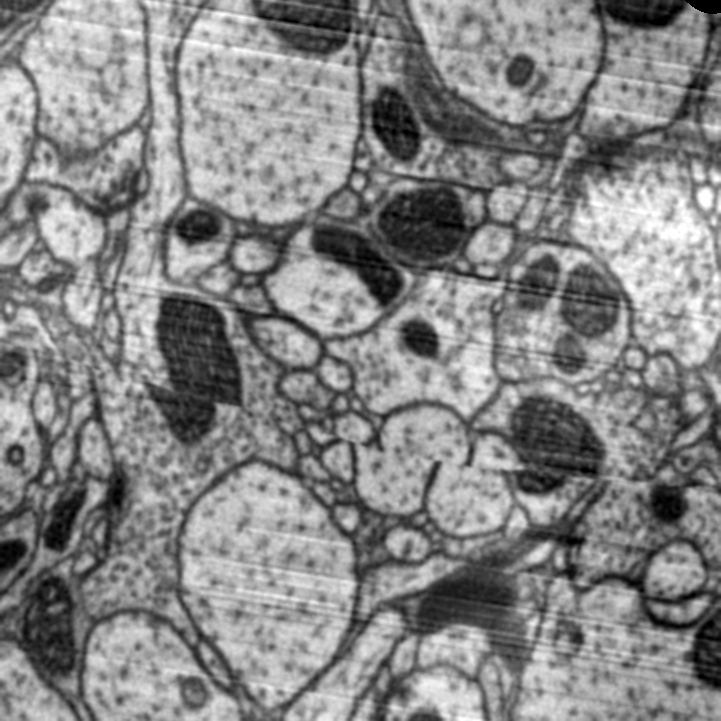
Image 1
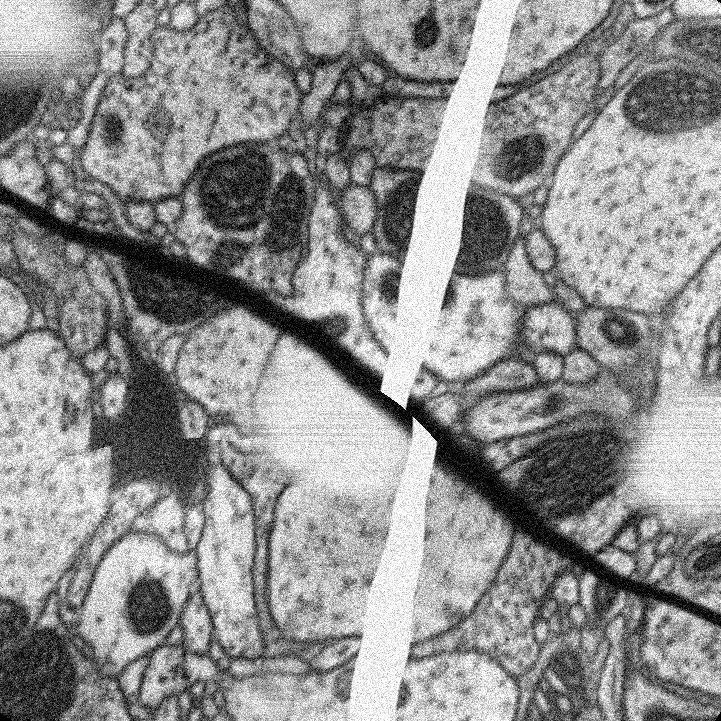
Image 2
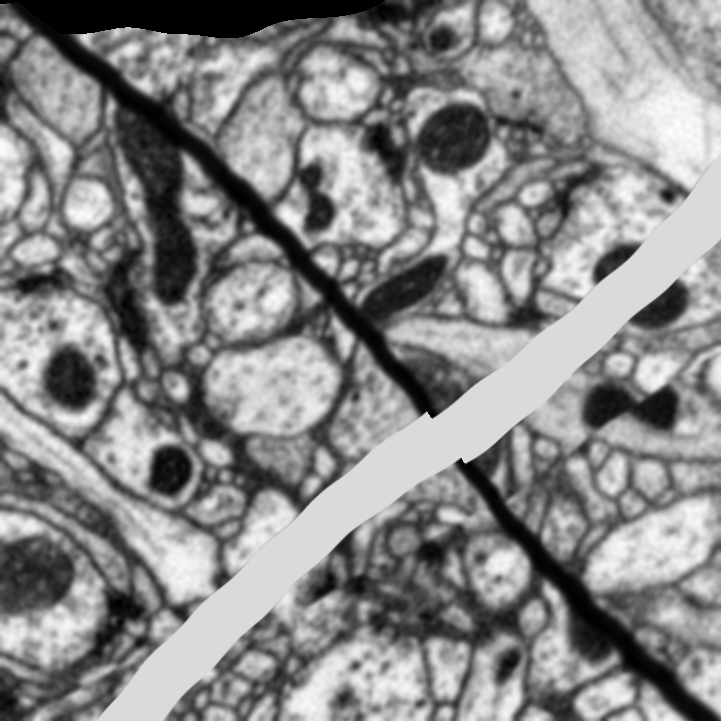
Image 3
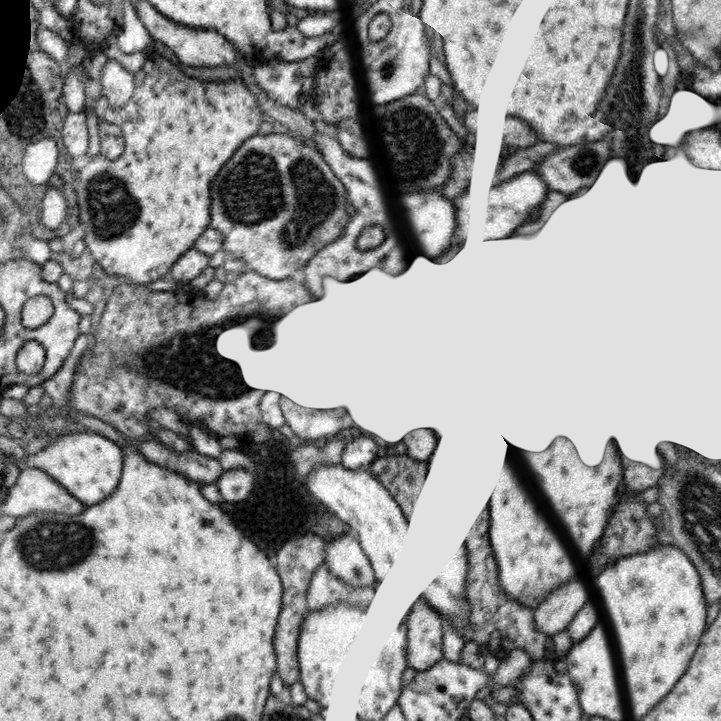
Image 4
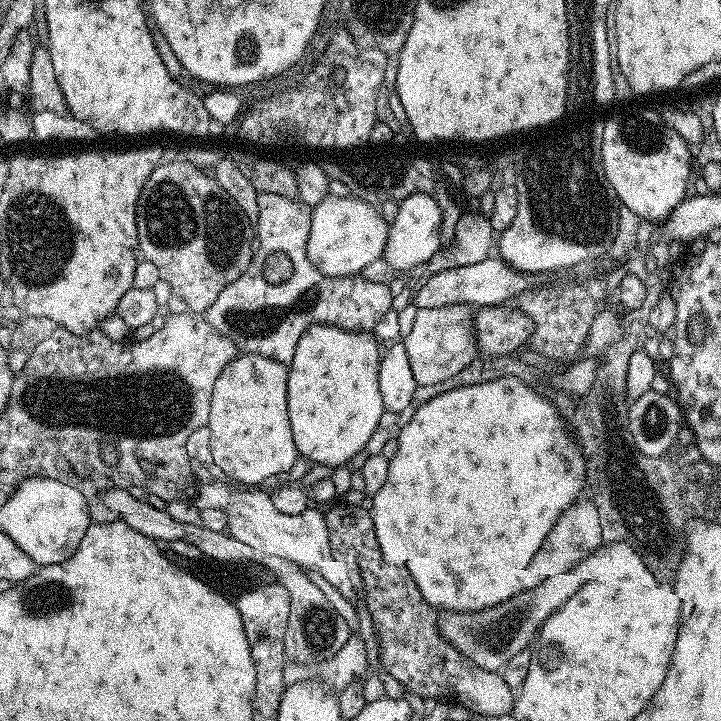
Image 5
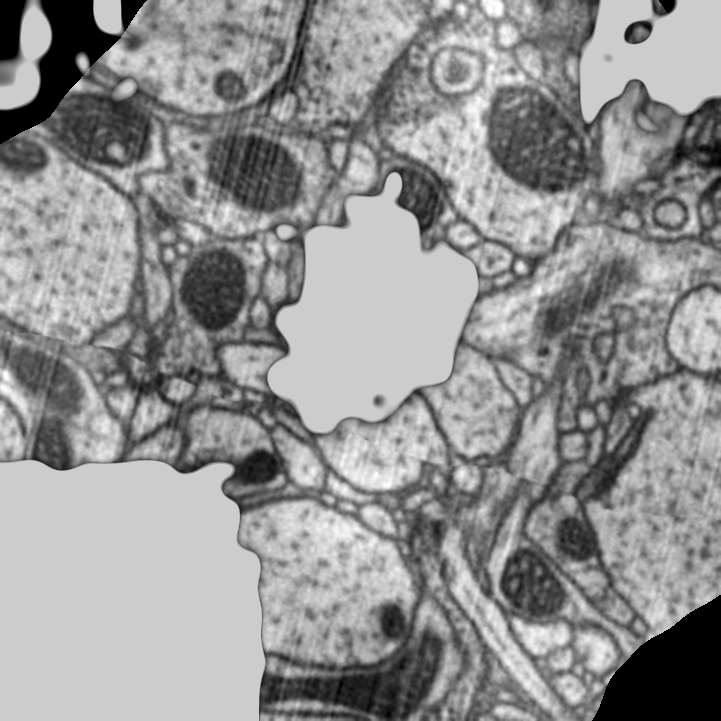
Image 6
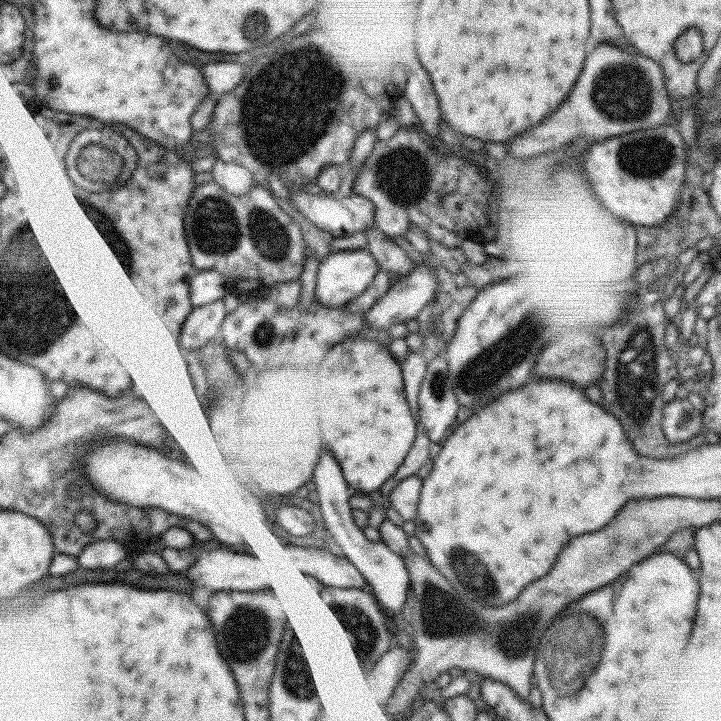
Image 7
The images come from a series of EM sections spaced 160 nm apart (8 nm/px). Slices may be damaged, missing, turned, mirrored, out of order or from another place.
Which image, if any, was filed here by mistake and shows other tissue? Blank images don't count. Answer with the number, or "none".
3

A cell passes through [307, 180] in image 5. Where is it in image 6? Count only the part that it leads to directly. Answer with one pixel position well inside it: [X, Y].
[275, 282]

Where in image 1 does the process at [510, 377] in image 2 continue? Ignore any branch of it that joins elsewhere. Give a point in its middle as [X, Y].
[252, 300]

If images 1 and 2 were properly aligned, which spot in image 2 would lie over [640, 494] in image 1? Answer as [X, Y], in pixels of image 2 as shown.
[78, 261]

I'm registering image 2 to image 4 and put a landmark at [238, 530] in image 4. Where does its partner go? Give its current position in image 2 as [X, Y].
[87, 436]

